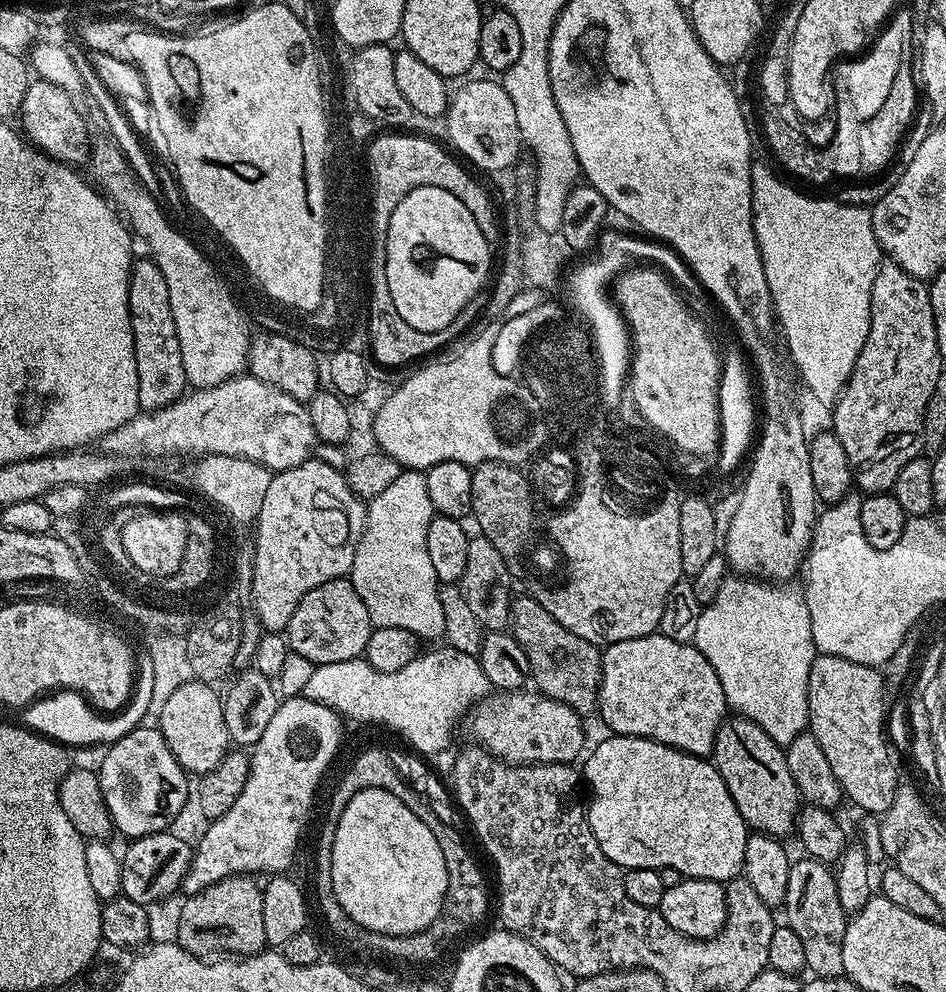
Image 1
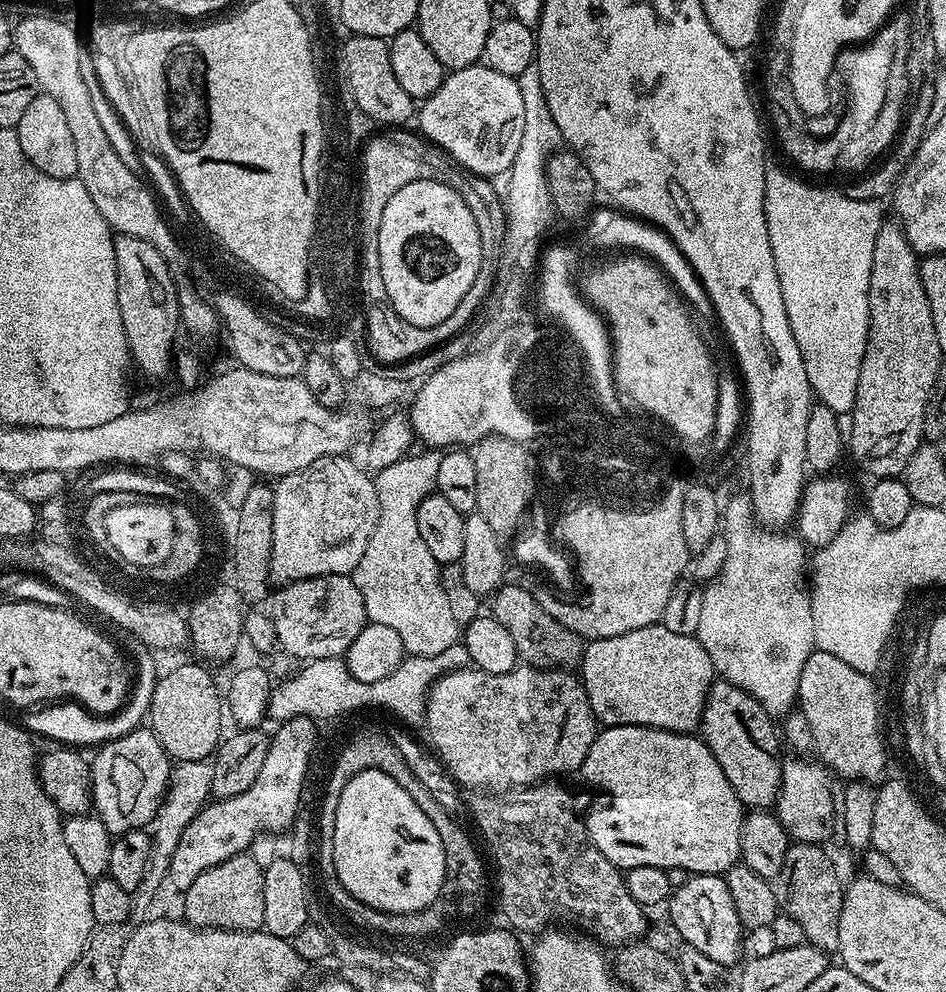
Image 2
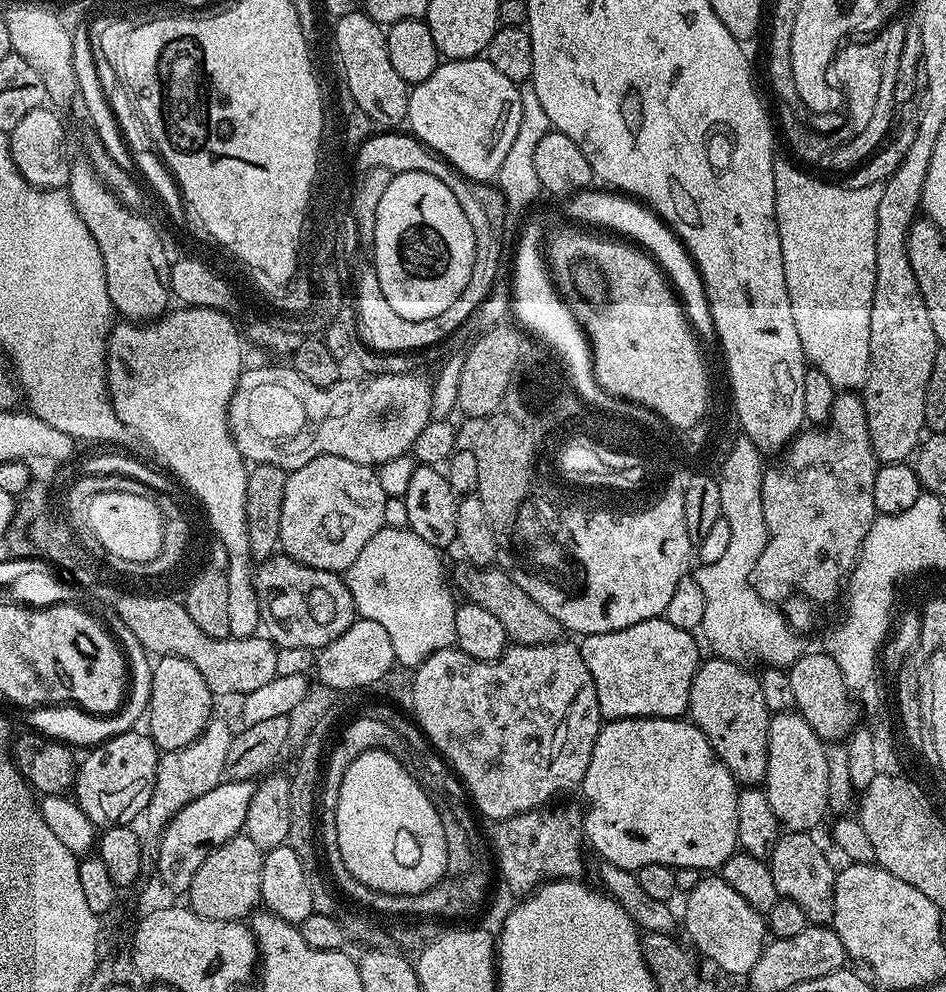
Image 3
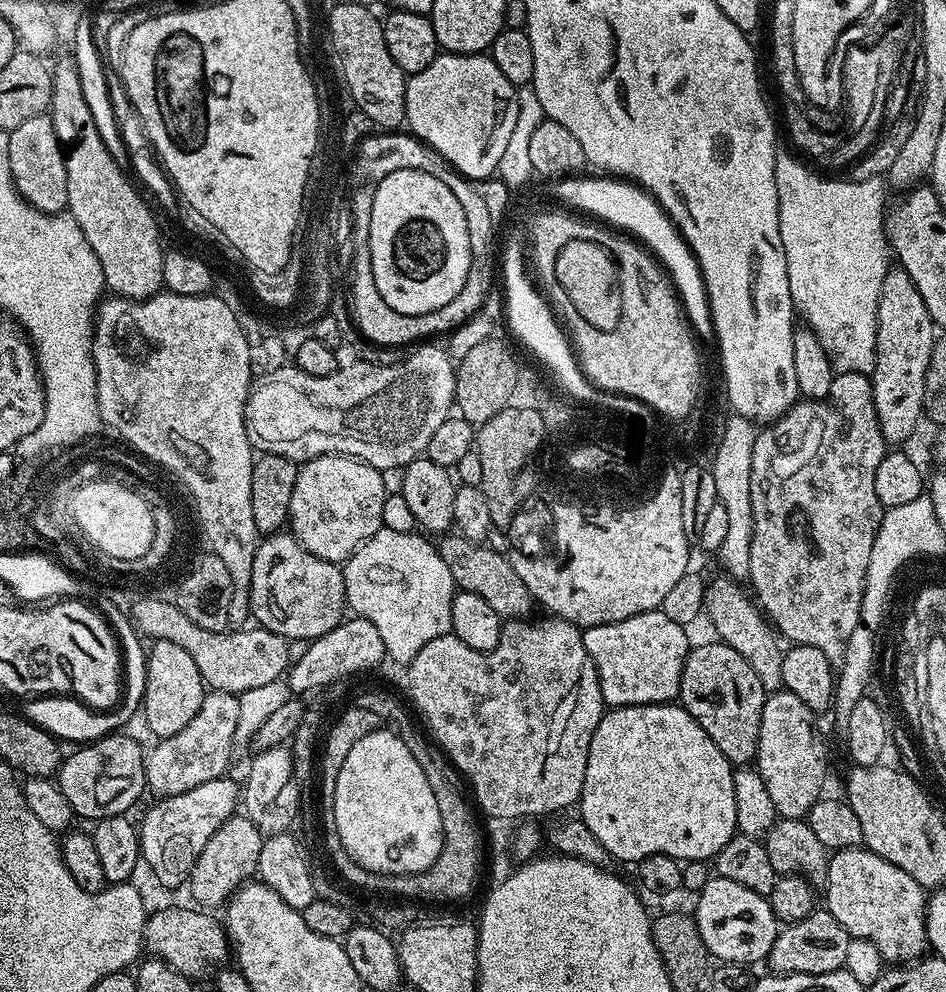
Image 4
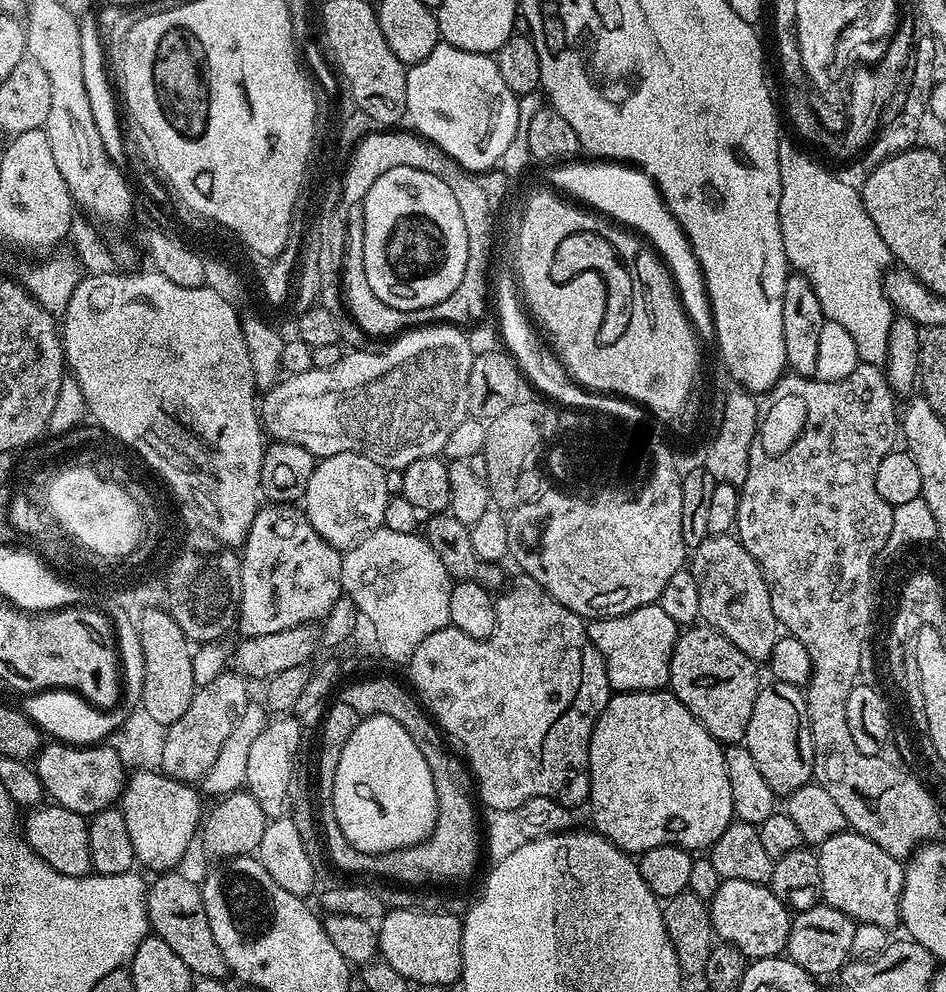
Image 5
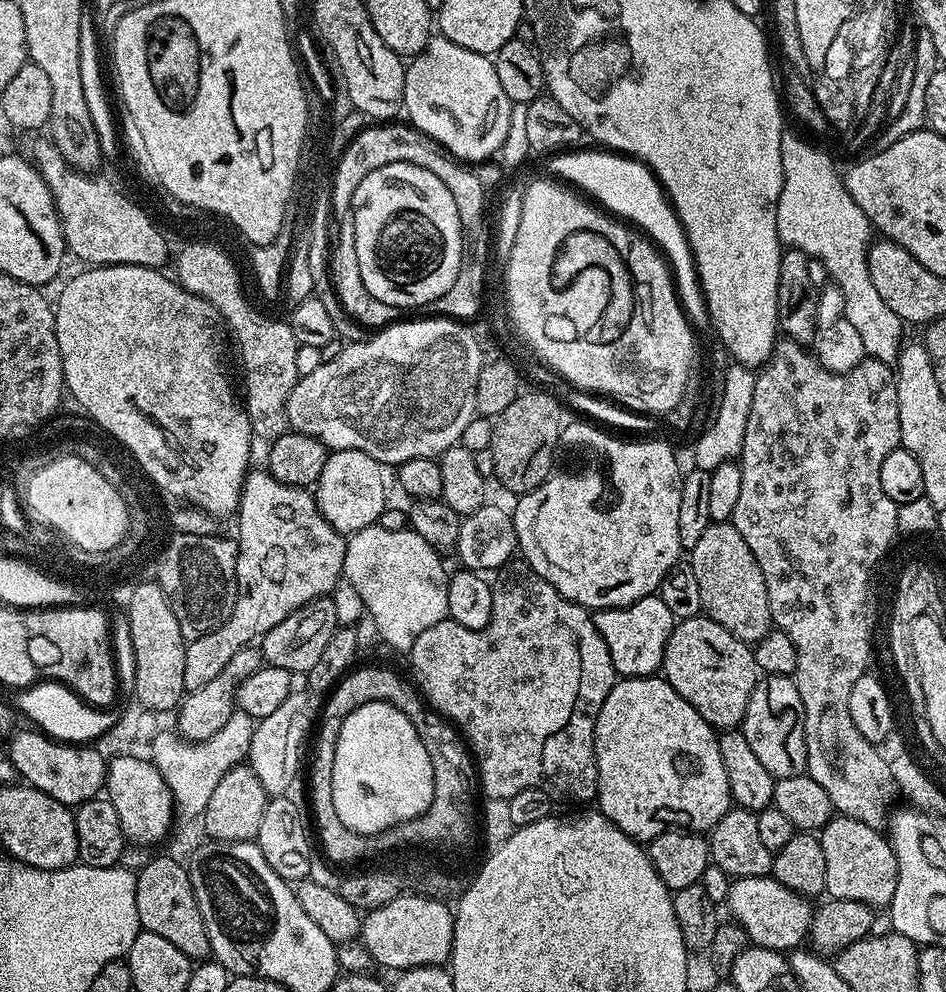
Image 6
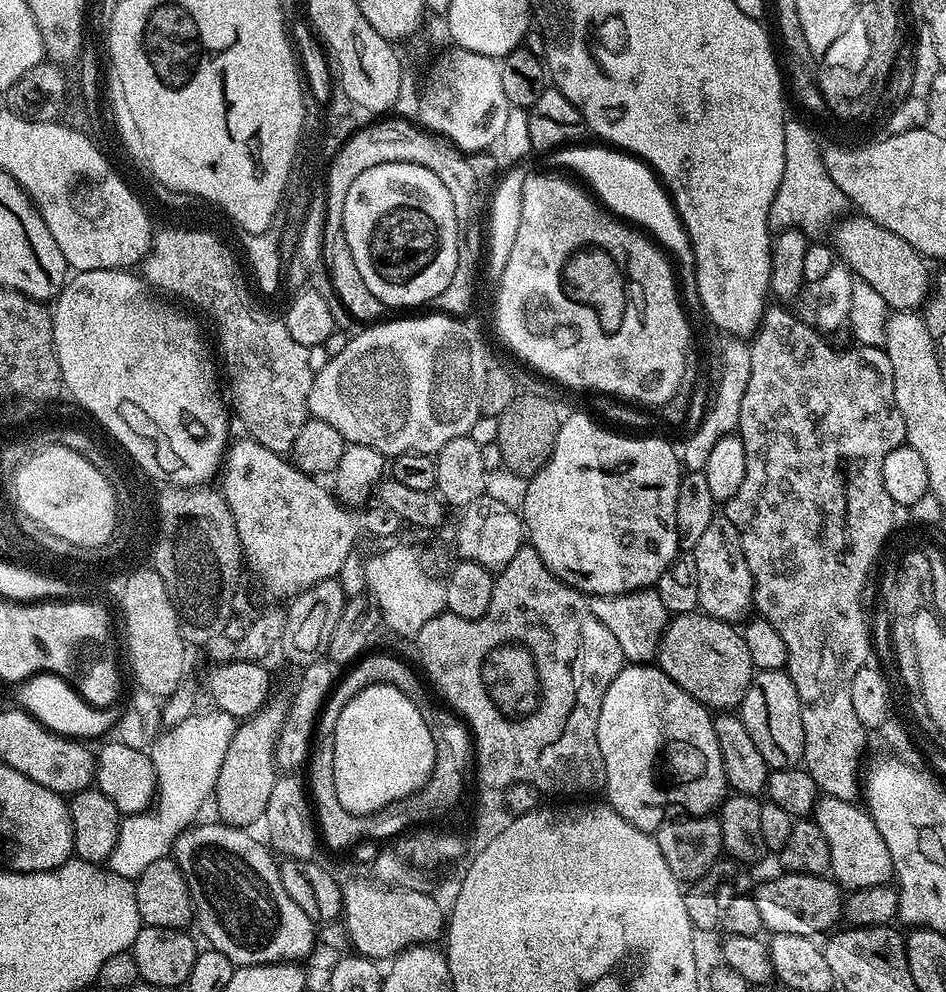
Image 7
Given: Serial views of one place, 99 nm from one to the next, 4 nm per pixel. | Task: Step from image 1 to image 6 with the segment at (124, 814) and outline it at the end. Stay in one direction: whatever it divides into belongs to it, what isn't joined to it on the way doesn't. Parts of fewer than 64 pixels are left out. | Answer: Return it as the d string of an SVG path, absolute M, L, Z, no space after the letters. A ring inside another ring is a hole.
M40 730L17 731L7 745L7 756L16 766L17 773L39 792L50 794L58 802L79 806L97 799L106 784L106 760L92 746L77 746L61 742Z

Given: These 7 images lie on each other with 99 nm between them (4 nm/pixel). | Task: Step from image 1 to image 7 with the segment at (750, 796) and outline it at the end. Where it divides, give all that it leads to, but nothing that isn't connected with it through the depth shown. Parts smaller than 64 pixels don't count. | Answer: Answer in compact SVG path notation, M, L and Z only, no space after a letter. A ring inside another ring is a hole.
M699 610L681 612L669 619L660 639L658 666L686 694L720 714L739 709L754 675L750 646L746 646L741 629Z

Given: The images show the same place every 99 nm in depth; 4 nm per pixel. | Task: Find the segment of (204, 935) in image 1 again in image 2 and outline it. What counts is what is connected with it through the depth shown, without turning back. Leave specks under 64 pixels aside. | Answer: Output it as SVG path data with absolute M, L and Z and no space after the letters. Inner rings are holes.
M249 854L226 858L218 866L210 866L182 893L183 919L194 928L228 928L231 932L255 932L263 929L262 882L264 869Z

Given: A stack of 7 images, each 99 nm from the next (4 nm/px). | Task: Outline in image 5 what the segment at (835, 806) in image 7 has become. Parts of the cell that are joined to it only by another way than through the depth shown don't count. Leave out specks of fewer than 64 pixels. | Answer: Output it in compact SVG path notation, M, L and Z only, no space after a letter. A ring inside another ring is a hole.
M845 830L819 844L816 857L822 869L823 903L842 910L861 925L892 928L901 923L900 899L904 894L906 868L901 861L886 854L882 846L862 834Z

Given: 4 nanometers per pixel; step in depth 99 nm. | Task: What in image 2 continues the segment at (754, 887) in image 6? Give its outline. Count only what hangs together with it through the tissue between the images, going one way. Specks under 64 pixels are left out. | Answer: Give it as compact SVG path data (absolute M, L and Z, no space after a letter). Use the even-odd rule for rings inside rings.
M692 874L685 884L675 885L672 897L669 898L666 911L676 927L675 935L706 954L707 958L725 965L735 965L740 956L740 943L746 935L738 918L738 910L734 910L734 898L729 881L723 875L702 876Z

